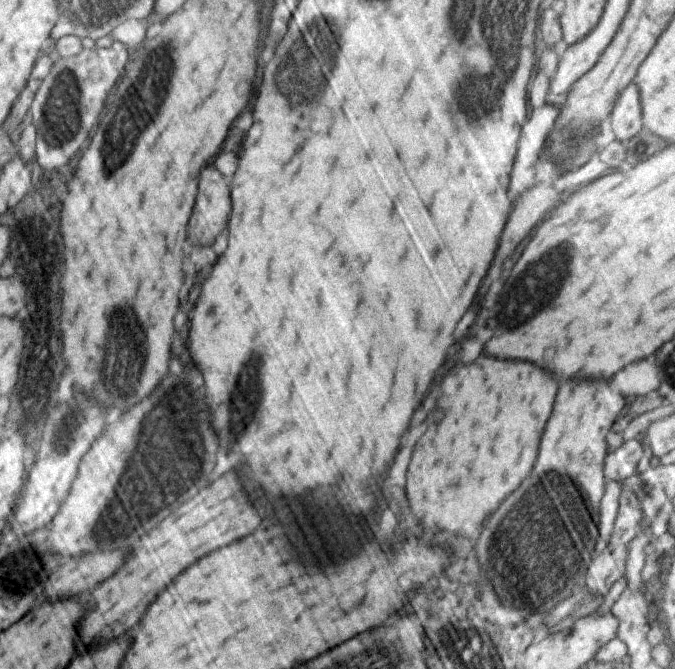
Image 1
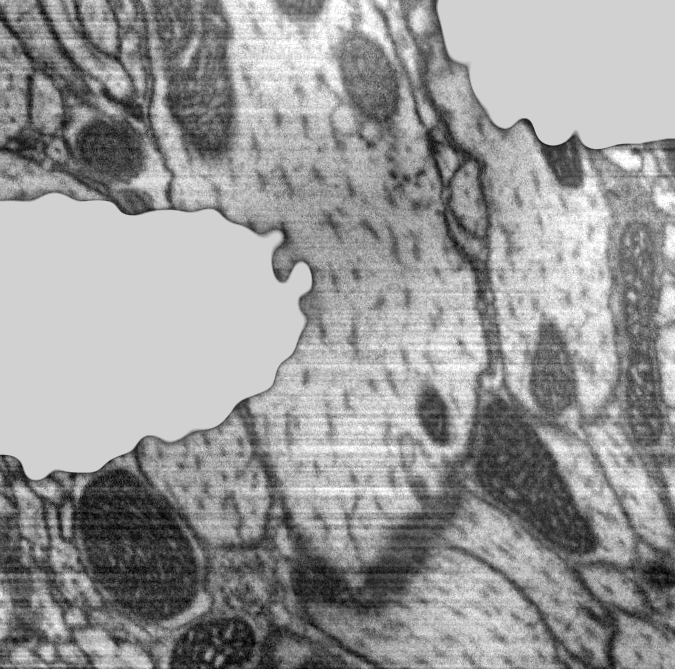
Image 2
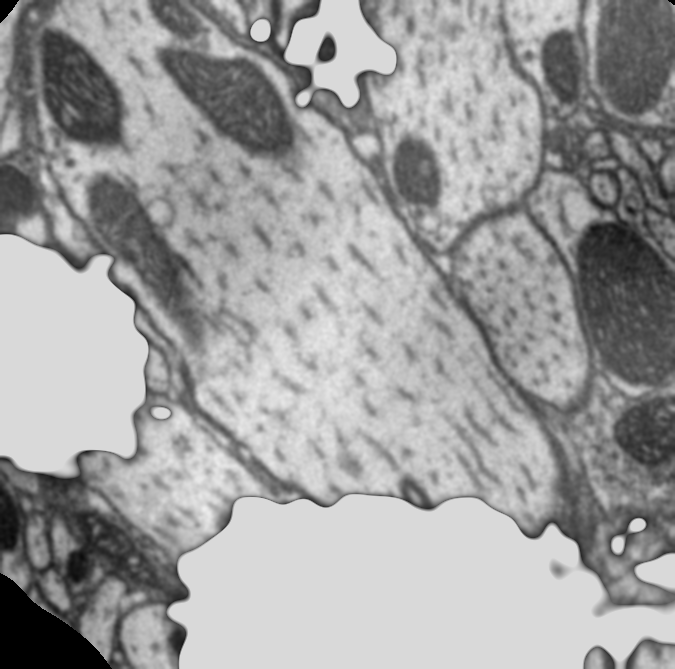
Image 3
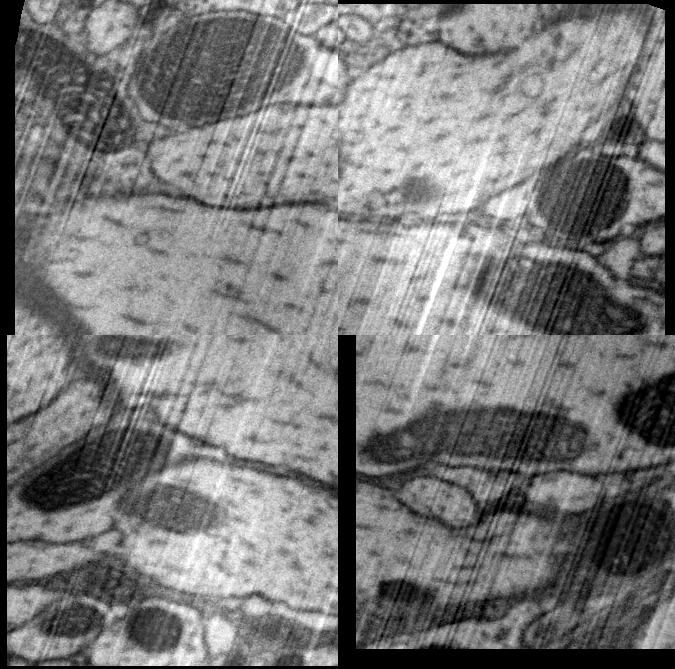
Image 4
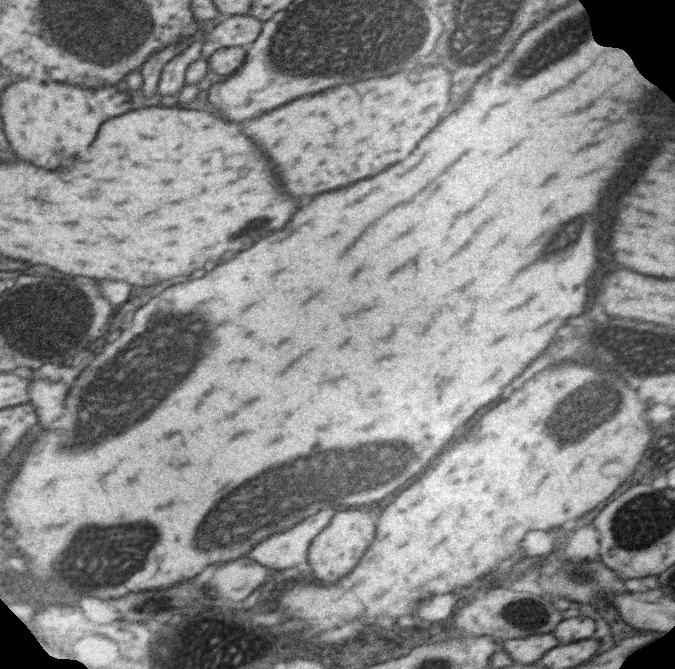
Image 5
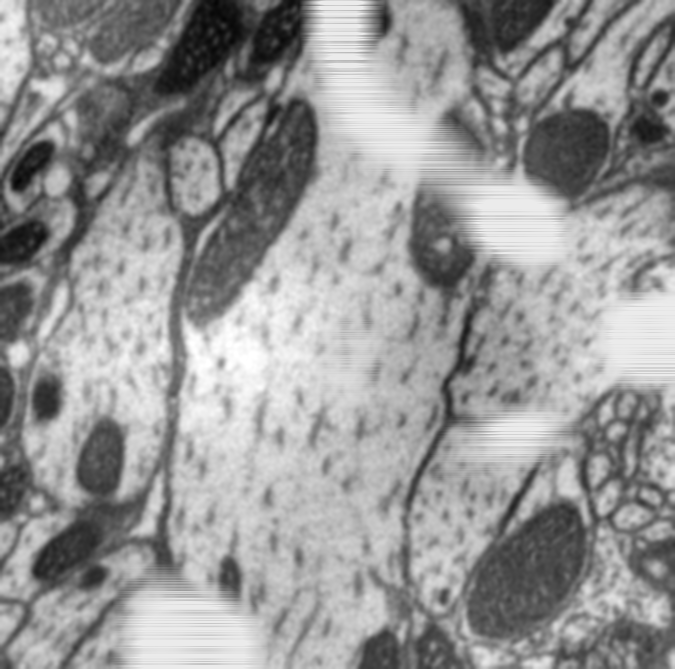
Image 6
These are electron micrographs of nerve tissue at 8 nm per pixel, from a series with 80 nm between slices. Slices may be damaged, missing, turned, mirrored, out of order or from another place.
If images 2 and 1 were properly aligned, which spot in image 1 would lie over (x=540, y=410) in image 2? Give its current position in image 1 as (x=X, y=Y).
(x=134, y=410)

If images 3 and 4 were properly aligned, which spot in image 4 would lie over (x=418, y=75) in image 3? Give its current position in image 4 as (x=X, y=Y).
(x=506, y=135)

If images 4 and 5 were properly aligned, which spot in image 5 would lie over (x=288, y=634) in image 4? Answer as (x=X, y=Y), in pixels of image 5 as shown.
(x=520, y=583)

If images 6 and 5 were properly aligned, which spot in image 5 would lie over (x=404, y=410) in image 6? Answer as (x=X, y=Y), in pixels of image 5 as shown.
(x=338, y=234)

